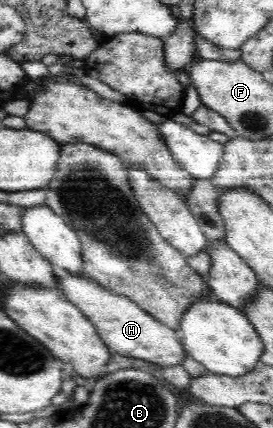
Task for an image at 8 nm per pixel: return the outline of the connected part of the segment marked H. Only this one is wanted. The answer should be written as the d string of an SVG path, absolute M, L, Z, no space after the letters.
M61 271L58 277L62 277L58 284L62 296L75 304L94 323L102 341L115 353L148 360L158 364L158 367L178 366L188 358L188 351L182 343L182 333L158 321L138 303L102 288L88 276Z

